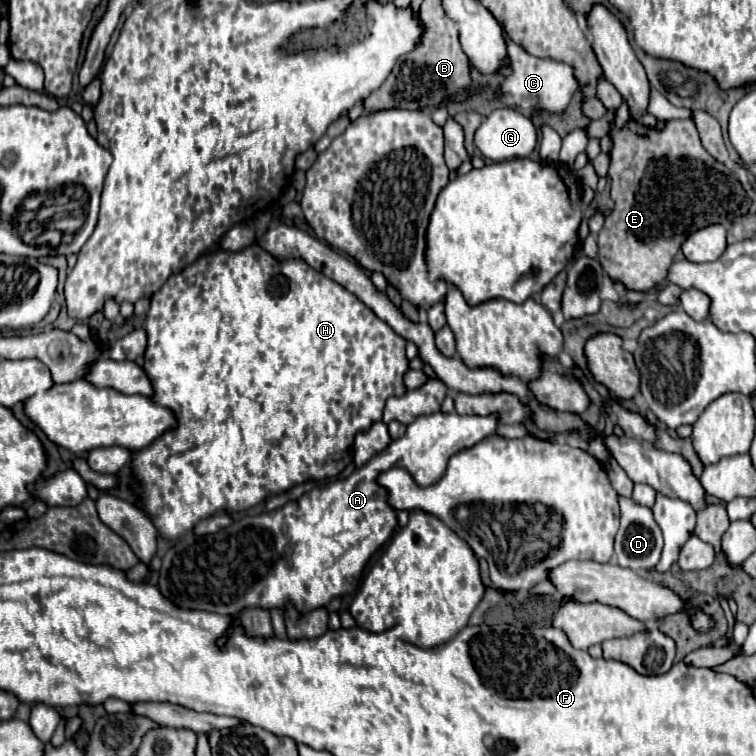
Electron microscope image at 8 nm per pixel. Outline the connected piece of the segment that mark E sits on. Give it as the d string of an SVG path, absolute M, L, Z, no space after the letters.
M630 120L620 132L612 128L612 140L614 148L610 152L612 162L608 176L612 180L610 194L616 206L610 218L606 218L602 232L598 234L598 260L614 282L620 282L624 288L636 292L650 292L666 280L674 254L692 232L690 226L730 226L734 216L748 212L752 200L742 190L740 182L732 178L732 172L724 164L716 162L714 166L714 158L702 148L698 130L692 120L668 120L664 130L654 130Z

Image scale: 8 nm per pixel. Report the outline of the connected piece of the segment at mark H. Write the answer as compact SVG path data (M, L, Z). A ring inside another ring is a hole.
M256 244L240 252L212 252L208 256L200 256L194 264L186 266L182 272L172 274L164 286L152 294L152 304L144 324L148 332L148 348L144 370L154 384L154 402L160 406L168 406L176 418L178 428L166 432L148 448L140 450L132 458L132 466L138 478L138 492L142 496L140 508L146 510L156 524L158 532L166 538L178 538L186 530L194 528L194 524L206 516L216 514L218 510L246 510L262 502L270 494L286 492L296 484L306 480L322 480L338 476L350 464L348 448L354 442L354 436L360 430L366 430L372 422L382 418L384 402L390 396L402 396L406 392L402 374L408 370L408 358L404 356L406 340L398 336L384 320L380 320L366 304L362 304L354 294L342 288L338 282L322 276L322 272L310 268L304 260L278 260Z

